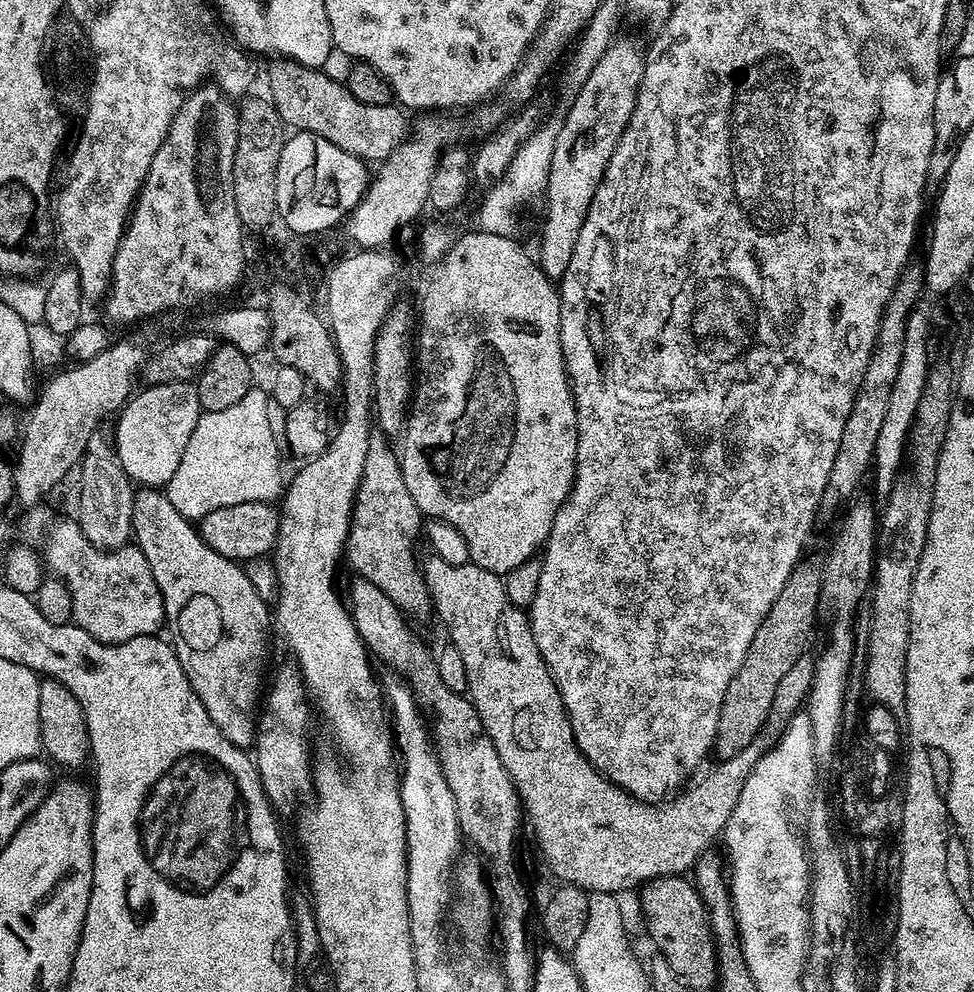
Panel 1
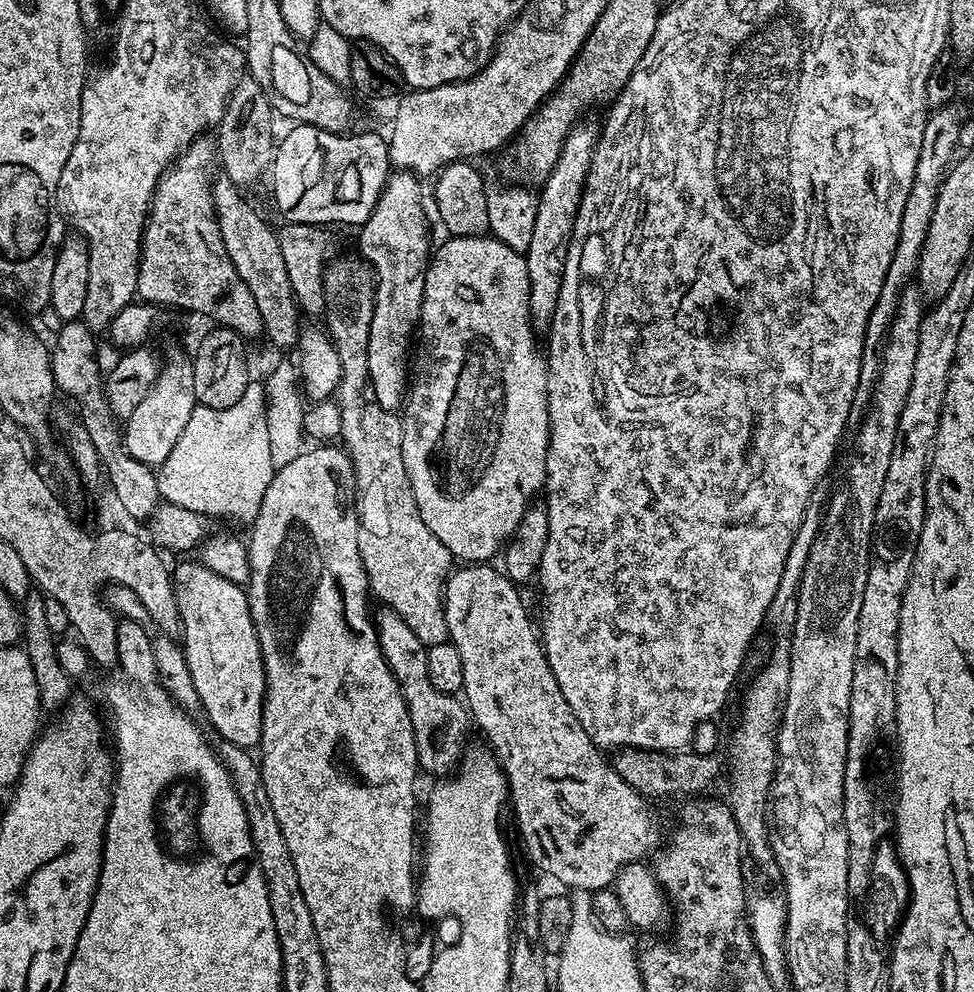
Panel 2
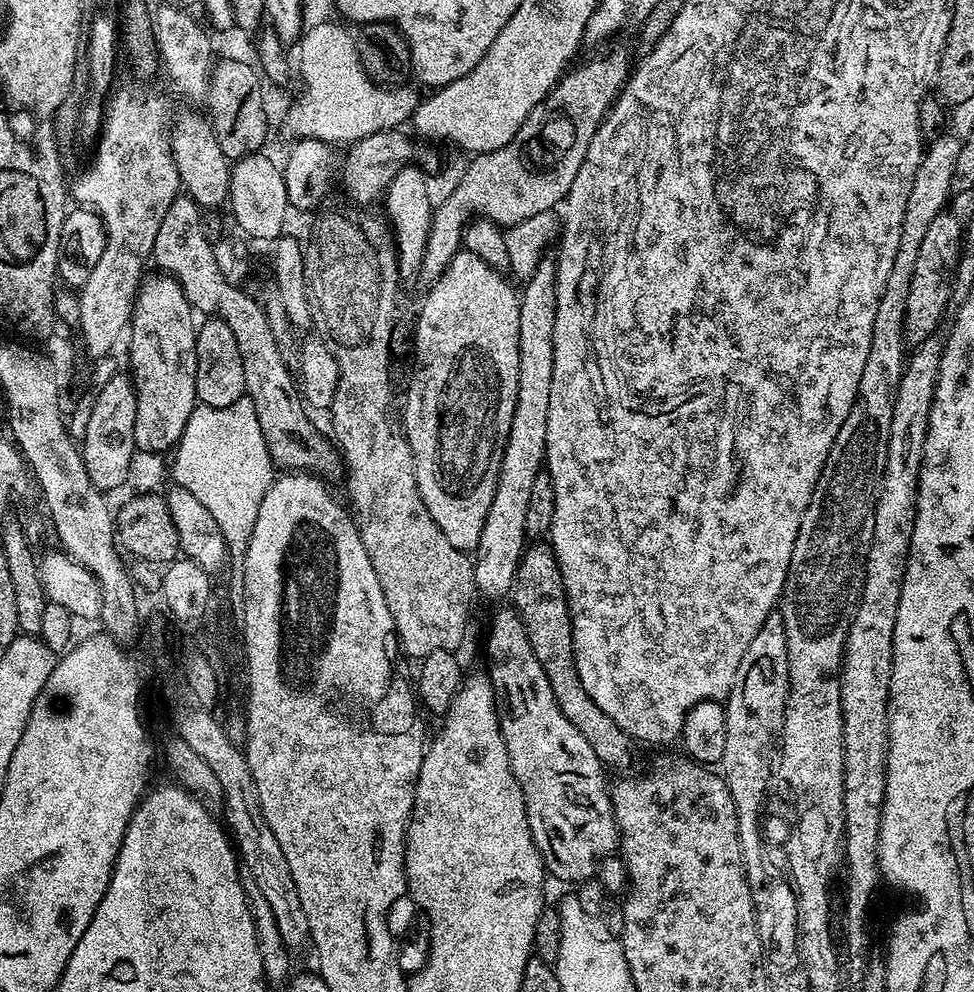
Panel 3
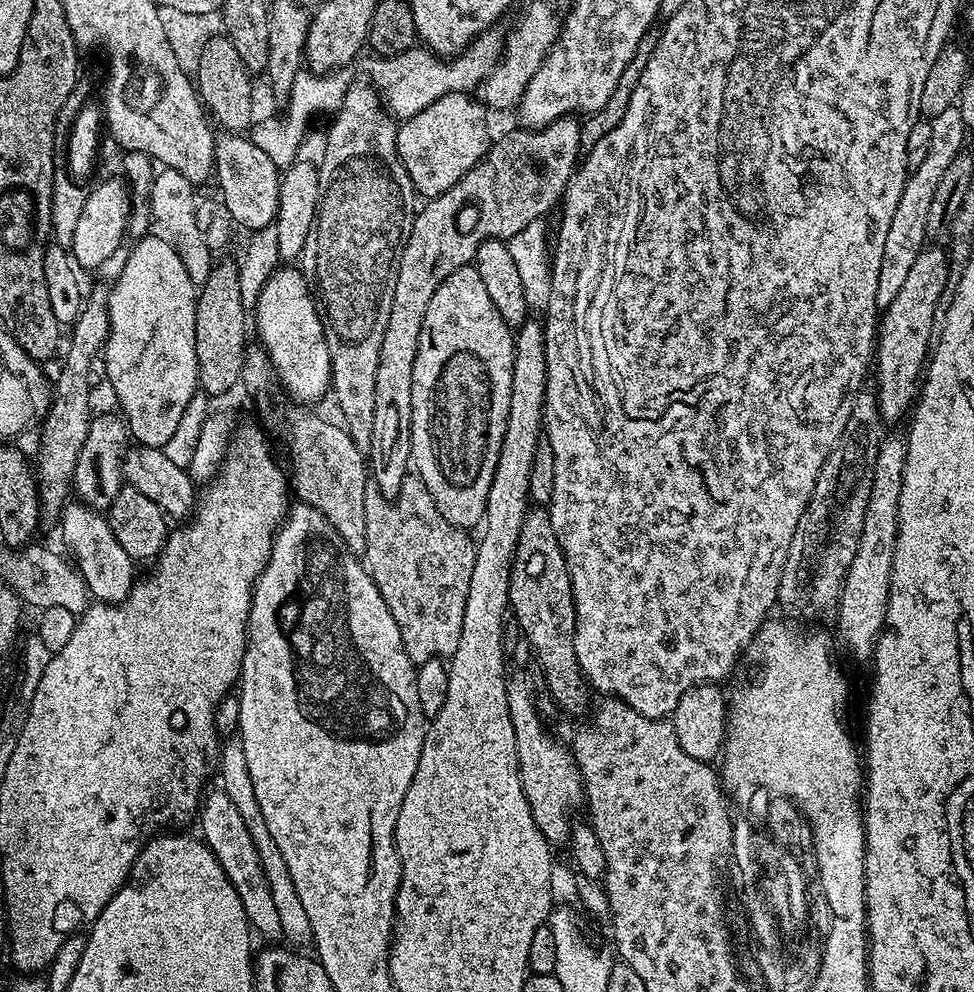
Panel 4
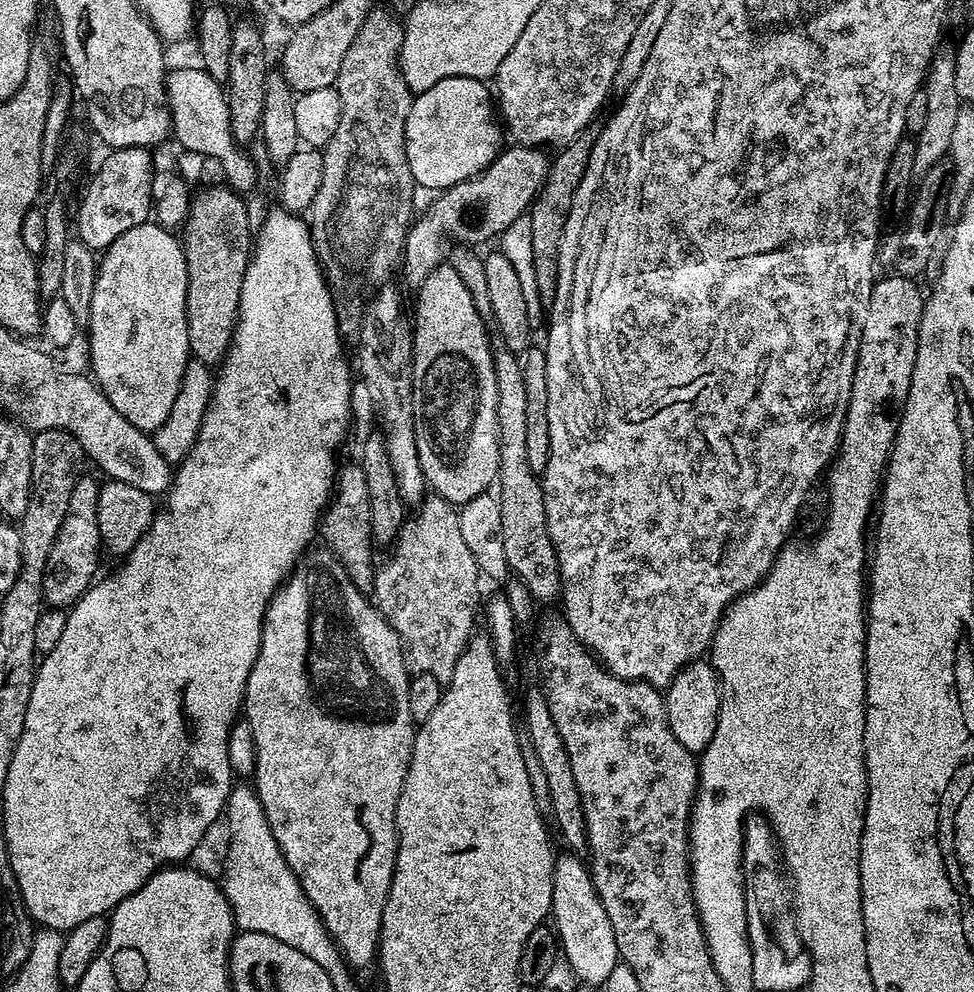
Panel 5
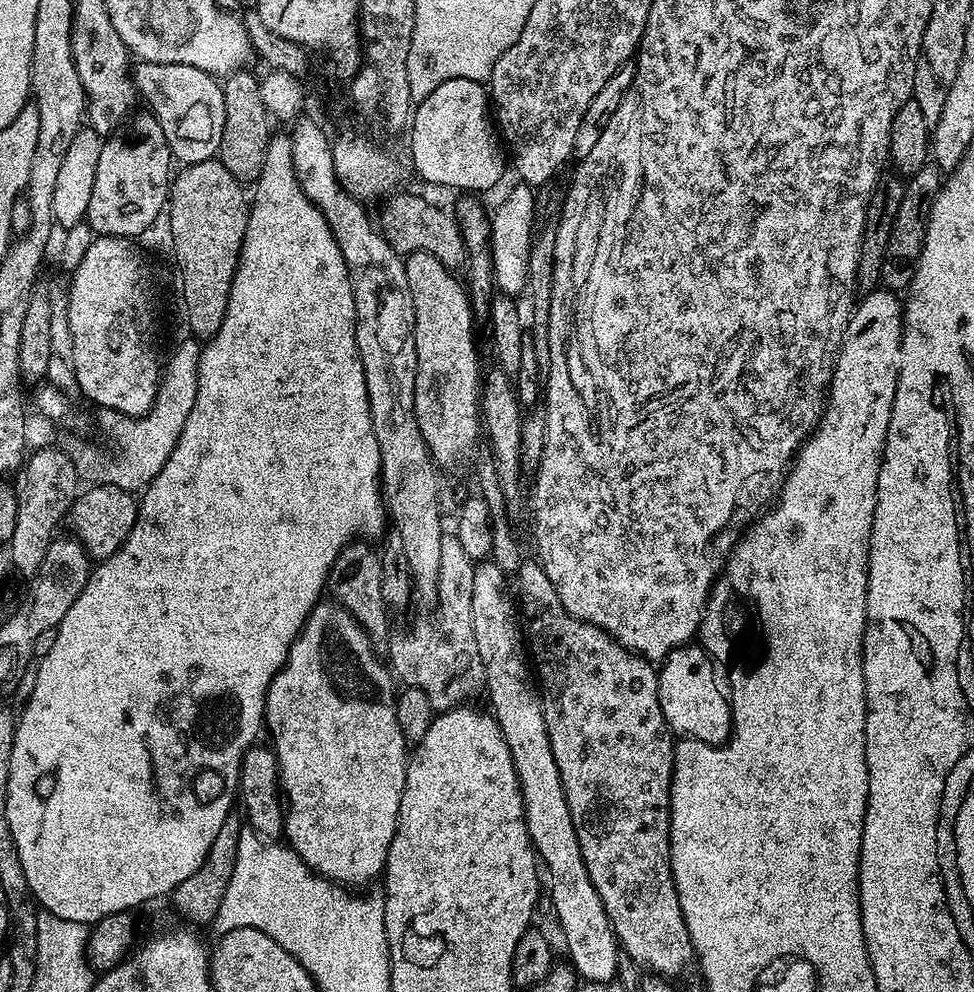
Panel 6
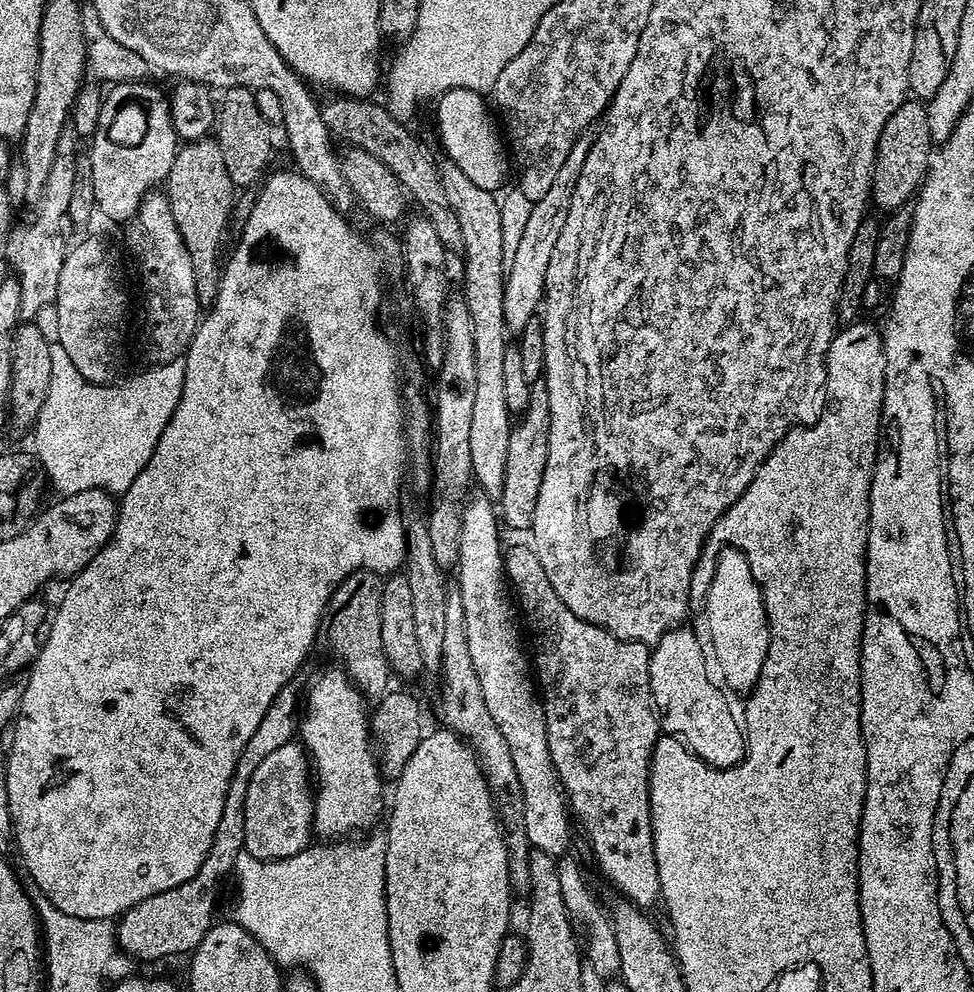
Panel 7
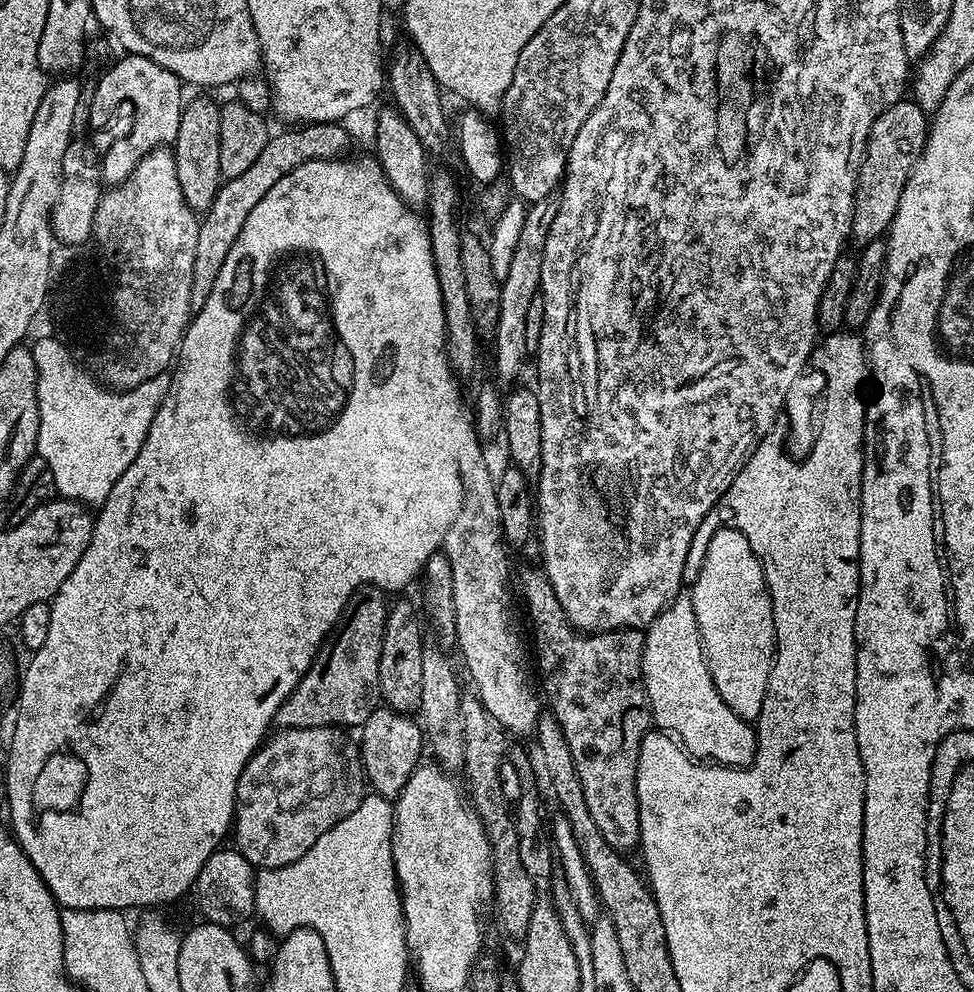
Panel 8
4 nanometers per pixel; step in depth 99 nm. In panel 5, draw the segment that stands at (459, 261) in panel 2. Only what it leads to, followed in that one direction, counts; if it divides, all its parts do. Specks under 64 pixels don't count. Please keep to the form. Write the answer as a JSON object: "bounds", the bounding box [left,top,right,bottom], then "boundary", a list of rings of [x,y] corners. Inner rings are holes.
{"bounds":[412,263,500,506],"boundary":[[[451,263],[439,264],[432,273],[415,289],[416,316],[414,312],[414,327],[412,329],[412,417],[414,418],[414,434],[418,446],[418,462],[422,466],[427,487],[435,495],[447,500],[453,506],[461,506],[487,493],[497,483],[500,475],[500,431],[498,430],[498,385],[495,377],[494,360],[491,357],[493,341],[488,338],[489,329],[482,322],[478,310],[474,306],[474,298],[470,298],[470,290],[466,290],[466,282],[458,278]]]}

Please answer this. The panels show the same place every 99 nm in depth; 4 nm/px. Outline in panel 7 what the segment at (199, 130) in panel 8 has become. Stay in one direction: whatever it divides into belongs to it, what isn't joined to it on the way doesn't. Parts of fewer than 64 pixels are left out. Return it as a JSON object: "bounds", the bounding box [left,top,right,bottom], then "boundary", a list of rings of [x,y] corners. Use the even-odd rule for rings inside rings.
{"bounds":[166,138,238,306],"boundary":[[[215,138],[190,140],[177,147],[174,166],[170,166],[170,174],[166,181],[166,195],[170,202],[170,210],[174,214],[174,222],[178,226],[178,234],[182,234],[182,242],[186,242],[186,254],[190,254],[190,266],[194,266],[196,296],[201,305],[210,306],[216,301],[220,285],[222,271],[220,247],[224,244],[224,231],[228,228],[228,219],[230,221],[233,219],[234,205],[238,199],[238,192],[230,174],[226,174],[226,162],[222,162],[220,143]]]}

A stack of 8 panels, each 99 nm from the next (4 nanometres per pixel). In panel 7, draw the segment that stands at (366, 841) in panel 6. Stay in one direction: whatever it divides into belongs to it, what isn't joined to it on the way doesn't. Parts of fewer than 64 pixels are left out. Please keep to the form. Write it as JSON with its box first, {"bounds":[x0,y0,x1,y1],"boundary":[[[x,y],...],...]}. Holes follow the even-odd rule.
{"bounds":[298,666,382,838],"boundary":[[[335,666],[336,668],[328,668],[316,681],[312,684],[312,689],[308,692],[308,705],[303,705],[302,719],[298,724],[298,740],[304,751],[307,753],[307,758],[310,761],[311,767],[314,769],[314,797],[315,804],[313,806],[313,822],[312,826],[317,837],[328,836],[324,838],[348,838],[359,828],[371,829],[376,819],[380,816],[380,784],[382,785],[382,777],[380,775],[380,766],[378,763],[377,753],[374,751],[374,737],[370,731],[370,708],[366,703],[366,697],[351,680],[348,679],[348,673],[343,667]]]}

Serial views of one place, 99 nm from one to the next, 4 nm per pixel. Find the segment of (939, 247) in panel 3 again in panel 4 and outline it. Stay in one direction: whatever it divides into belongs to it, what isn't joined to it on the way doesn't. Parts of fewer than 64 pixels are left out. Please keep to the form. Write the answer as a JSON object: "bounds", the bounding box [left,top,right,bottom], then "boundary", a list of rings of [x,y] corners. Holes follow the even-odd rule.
{"bounds":[874,246,950,421],"boundary":[[[926,246],[918,254],[906,283],[902,290],[894,297],[894,302],[890,302],[888,308],[883,309],[882,315],[878,320],[878,335],[876,347],[874,349],[874,365],[876,364],[876,405],[880,408],[881,421],[896,420],[900,415],[907,413],[913,407],[914,401],[918,396],[918,381],[926,368],[926,361],[930,356],[930,349],[934,344],[934,329],[938,324],[938,308],[936,303],[940,300],[940,295],[944,292],[944,287],[948,284],[950,277],[950,261],[948,253],[943,247],[932,248]]]}

